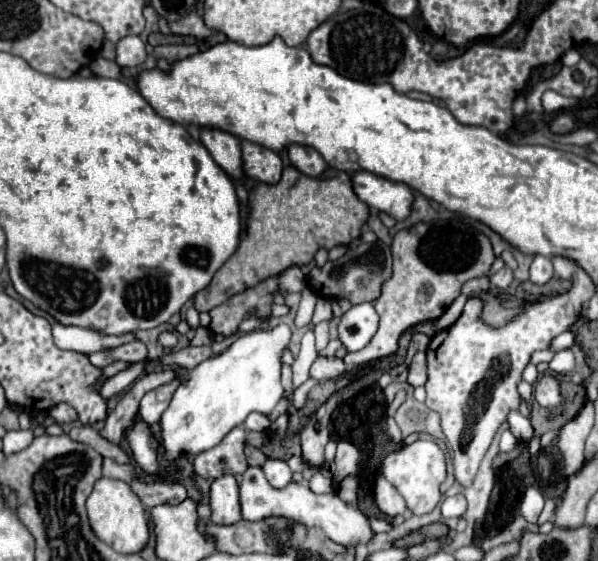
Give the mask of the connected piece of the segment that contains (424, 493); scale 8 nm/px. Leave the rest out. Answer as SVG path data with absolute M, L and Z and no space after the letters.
M416 440L410 446L404 446L398 452L392 452L382 462L382 472L394 488L404 496L406 506L414 514L428 514L440 502L440 484L446 478L446 460L444 452L434 440Z

